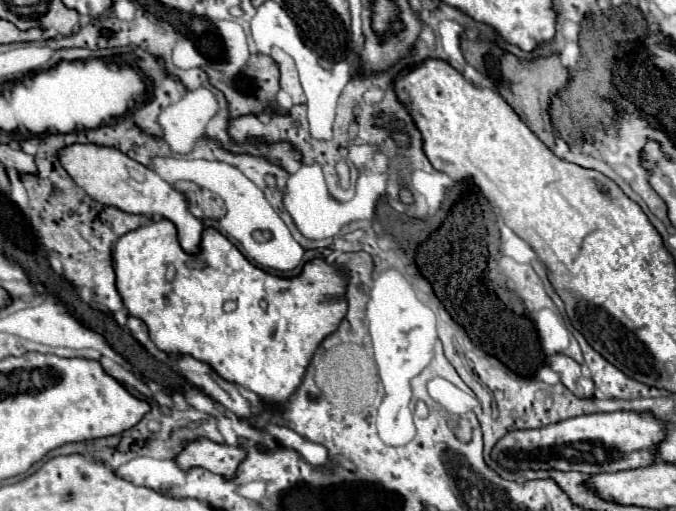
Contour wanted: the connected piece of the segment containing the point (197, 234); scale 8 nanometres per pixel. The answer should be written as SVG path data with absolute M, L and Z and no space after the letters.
M73 144L61 148L61 166L69 172L69 176L97 202L111 204L123 212L131 214L161 214L163 218L169 218L179 232L179 242L185 252L197 252L203 232L203 222L195 218L187 210L185 196L179 194L171 184L161 180L153 170L147 166L131 160L127 154L121 154L121 150L113 150L109 146L93 146L89 144Z

